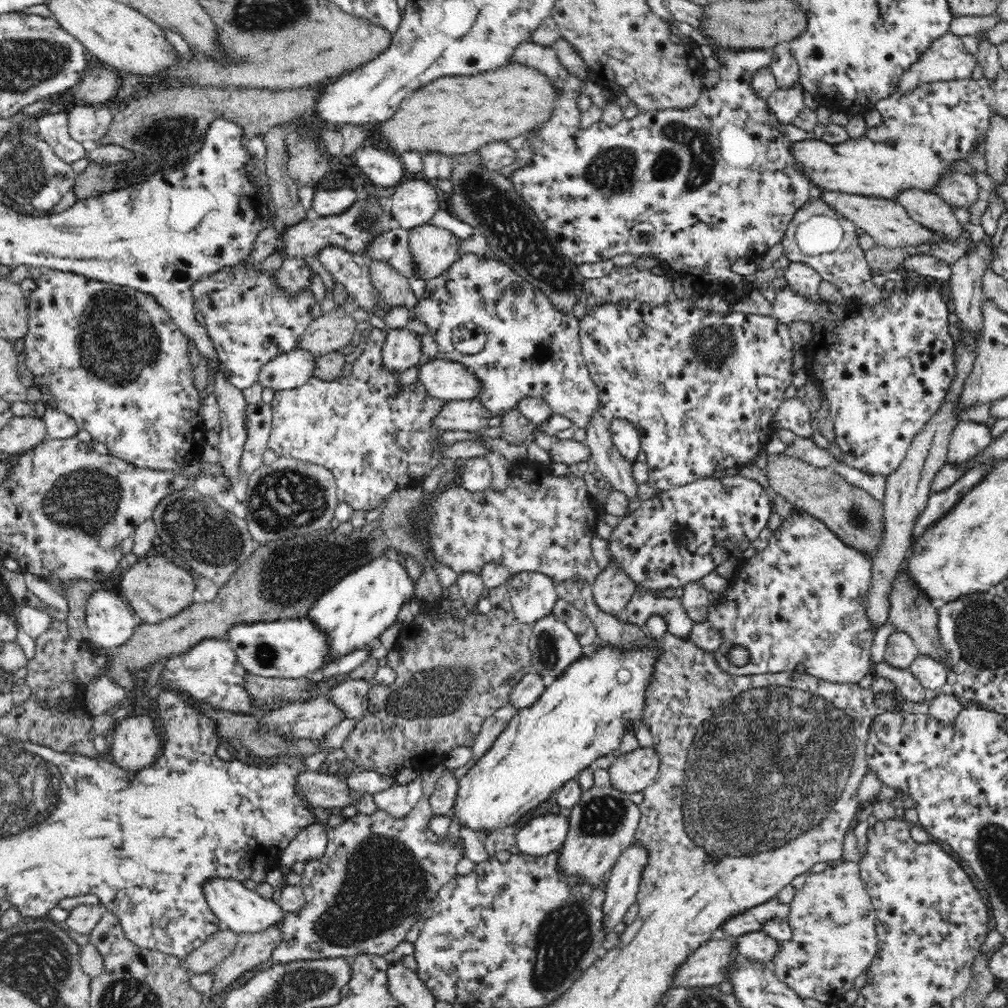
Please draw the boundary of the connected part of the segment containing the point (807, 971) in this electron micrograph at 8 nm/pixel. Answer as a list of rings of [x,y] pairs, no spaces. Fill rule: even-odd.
[[[843,862],[839,866],[833,868],[828,867],[824,872],[820,874],[808,874],[806,877],[806,883],[796,890],[794,893],[794,898],[790,900],[788,904],[788,916],[786,916],[786,922],[792,931],[790,938],[786,941],[779,942],[779,950],[775,953],[772,962],[772,966],[775,975],[778,980],[781,980],[784,984],[787,984],[798,996],[803,999],[814,999],[820,1001],[821,1003],[830,1003],[839,1006],[844,999],[844,994],[854,988],[854,979],[859,974],[862,974],[864,970],[869,967],[869,964],[873,961],[877,954],[878,937],[877,930],[875,926],[876,914],[875,908],[871,901],[871,896],[865,890],[864,884],[861,880],[860,868],[857,862]]]

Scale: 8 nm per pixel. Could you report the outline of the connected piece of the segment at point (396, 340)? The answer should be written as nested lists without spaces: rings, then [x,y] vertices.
[[[407,327],[385,331],[385,344],[382,361],[388,371],[402,373],[416,367],[421,357],[422,336],[411,332]]]

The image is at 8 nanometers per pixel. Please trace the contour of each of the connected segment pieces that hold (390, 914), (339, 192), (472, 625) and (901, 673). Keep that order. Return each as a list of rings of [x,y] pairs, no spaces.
[[[377,810],[374,814],[356,814],[353,818],[346,819],[338,827],[330,828],[328,832],[328,844],[324,855],[320,859],[310,859],[304,862],[304,872],[301,874],[301,888],[304,890],[305,902],[300,910],[291,912],[283,917],[281,921],[282,942],[274,950],[272,961],[274,963],[288,964],[298,960],[343,960],[354,958],[362,954],[389,957],[394,949],[406,940],[406,932],[414,926],[421,916],[429,909],[430,901],[454,876],[457,876],[457,864],[460,859],[464,858],[460,848],[454,848],[448,841],[433,844],[428,840],[426,834],[422,836],[422,826],[416,828],[414,812],[406,817],[396,819],[384,810]]]
[[[350,188],[339,189],[315,189],[311,208],[318,212],[321,217],[344,212],[356,202],[356,192]]]
[[[506,585],[487,590],[491,602],[491,610],[487,614],[471,613],[460,618],[459,609],[455,607],[444,608],[441,602],[434,602],[428,607],[420,606],[420,612],[428,614],[427,621],[433,621],[434,628],[426,630],[411,622],[402,626],[396,647],[388,650],[381,664],[389,666],[396,672],[396,680],[389,685],[369,684],[376,664],[375,660],[367,660],[372,664],[361,664],[344,676],[328,676],[325,679],[317,676],[300,678],[268,678],[246,672],[244,674],[244,689],[248,691],[256,709],[274,710],[288,703],[306,701],[320,695],[327,696],[330,690],[343,680],[362,679],[368,683],[368,710],[365,716],[358,719],[348,738],[344,738],[341,746],[347,758],[355,766],[364,771],[374,771],[387,777],[395,776],[402,768],[413,768],[422,771],[441,762],[442,756],[456,746],[468,746],[478,736],[481,726],[498,708],[510,703],[511,690],[520,682],[525,674],[534,671],[529,638],[532,626],[516,619],[513,606]]]
[[[885,660],[874,665],[874,676],[892,682],[902,700],[924,702],[928,696],[928,689],[920,684],[909,669],[896,668]]]

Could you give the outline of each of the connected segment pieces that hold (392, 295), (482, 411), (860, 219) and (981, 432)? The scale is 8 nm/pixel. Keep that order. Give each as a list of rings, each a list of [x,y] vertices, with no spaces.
[[[370,260],[368,265],[372,284],[387,308],[415,308],[419,300],[408,285],[408,277],[402,276],[393,266],[382,260]]]
[[[450,400],[442,408],[442,412],[435,416],[433,425],[440,430],[466,430],[478,432],[481,428],[488,428],[488,422],[493,414],[477,400]]]
[[[816,189],[818,198],[834,209],[840,217],[854,223],[856,228],[862,228],[864,232],[870,235],[878,245],[889,248],[896,246],[916,246],[917,244],[930,244],[930,242],[943,242],[940,233],[932,233],[932,231],[922,227],[918,221],[912,220],[908,216],[906,209],[896,200],[888,200],[882,197],[868,197],[862,195],[846,194],[838,191]]]
[[[963,419],[952,431],[947,462],[952,465],[968,463],[978,452],[982,452],[993,438],[991,428],[986,423]]]

